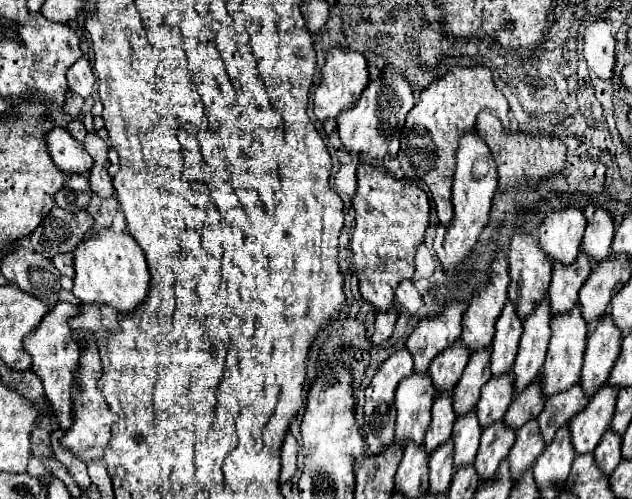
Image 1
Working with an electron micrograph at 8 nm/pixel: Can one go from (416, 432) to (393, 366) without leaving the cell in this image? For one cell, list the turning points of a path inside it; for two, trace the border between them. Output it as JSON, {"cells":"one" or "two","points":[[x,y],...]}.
{"cells":"two","points":[[395,442],[395,422],[397,419],[397,409],[395,406],[396,391],[400,381],[404,377],[409,377],[414,372]]}

